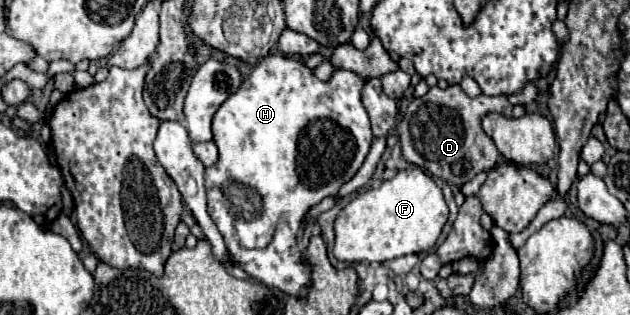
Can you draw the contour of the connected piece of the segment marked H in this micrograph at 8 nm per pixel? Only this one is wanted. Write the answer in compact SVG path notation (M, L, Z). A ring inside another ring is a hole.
M282 54L266 56L258 64L240 90L218 108L212 120L220 158L214 166L206 168L208 214L224 236L232 260L252 280L266 288L278 288L292 298L302 298L300 290L312 284L312 266L306 262L296 240L302 218L324 198L338 196L340 186L358 172L372 144L370 120L362 106L364 82L348 70L336 70L328 82L322 82L302 60Z

